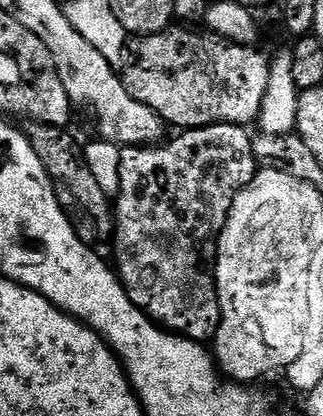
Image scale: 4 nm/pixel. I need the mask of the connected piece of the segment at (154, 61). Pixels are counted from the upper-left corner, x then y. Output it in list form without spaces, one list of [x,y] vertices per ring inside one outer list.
[[[170,25],[167,30],[154,35],[130,38],[119,64],[123,89],[127,89],[135,101],[147,105],[147,109],[155,112],[170,128],[213,127],[217,123],[249,125],[252,119],[254,122],[260,116],[263,97],[267,91],[270,56],[256,51],[256,46],[232,43],[211,30],[188,31],[185,27],[188,26]]]

